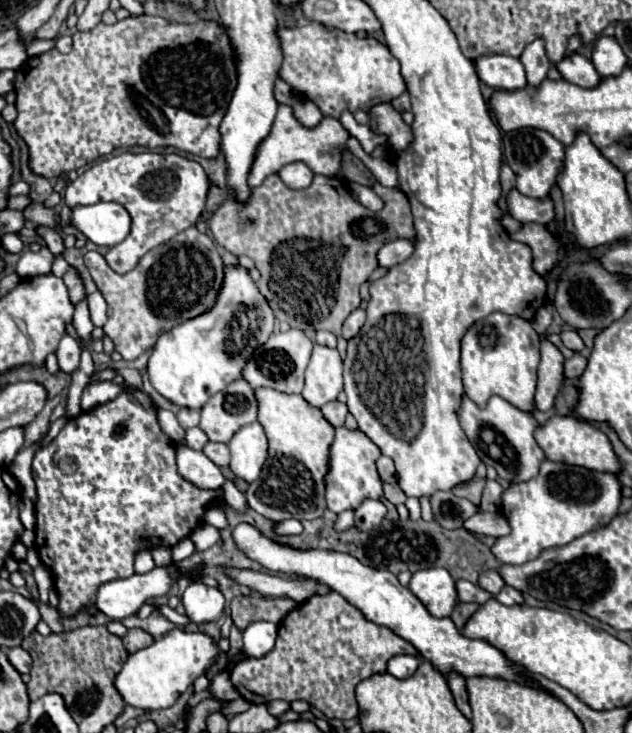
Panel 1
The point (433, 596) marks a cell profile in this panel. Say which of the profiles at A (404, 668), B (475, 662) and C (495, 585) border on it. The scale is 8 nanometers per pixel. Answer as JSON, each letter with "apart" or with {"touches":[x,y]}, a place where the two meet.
{"A":"apart","B":{"touches":[424,605]},"C":"apart"}

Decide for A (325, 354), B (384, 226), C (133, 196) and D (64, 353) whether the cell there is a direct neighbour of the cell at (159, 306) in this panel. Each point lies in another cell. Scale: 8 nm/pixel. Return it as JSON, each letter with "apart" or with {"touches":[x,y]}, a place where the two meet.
{"A":"apart","B":{"touches":[213,238]},"C":{"touches":[144,253]},"D":"apart"}

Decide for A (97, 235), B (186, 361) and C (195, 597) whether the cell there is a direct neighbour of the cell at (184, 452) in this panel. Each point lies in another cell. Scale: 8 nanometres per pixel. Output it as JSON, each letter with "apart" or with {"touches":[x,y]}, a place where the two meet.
{"A":"apart","B":"apart","C":"apart"}

